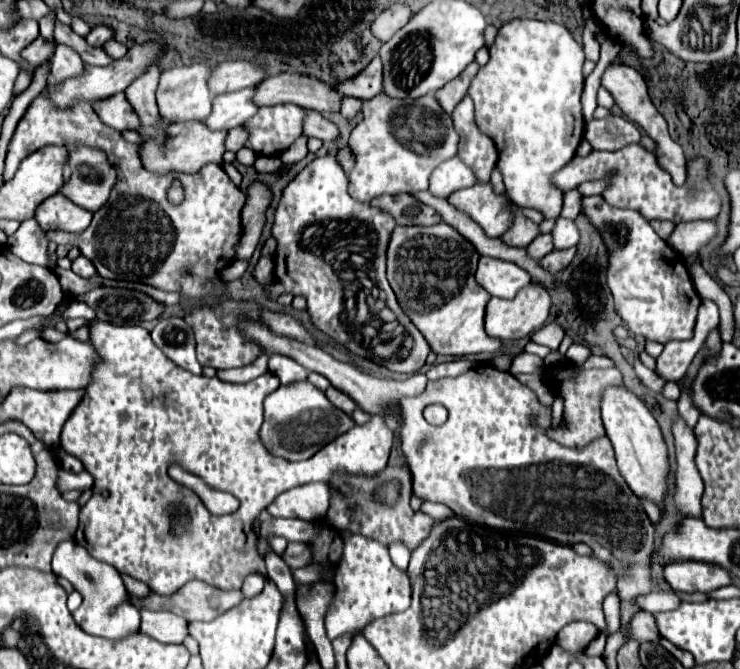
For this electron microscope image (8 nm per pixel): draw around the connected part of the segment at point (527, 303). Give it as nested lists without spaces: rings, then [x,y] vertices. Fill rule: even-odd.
[[[530,284],[526,288],[522,288],[516,298],[512,300],[506,300],[506,298],[492,298],[486,306],[486,320],[484,320],[484,326],[486,326],[486,332],[494,338],[502,338],[502,340],[520,340],[520,338],[528,338],[532,336],[536,330],[540,330],[548,316],[550,316],[550,306],[552,306],[552,300],[550,300],[550,294],[538,286],[538,284]]]

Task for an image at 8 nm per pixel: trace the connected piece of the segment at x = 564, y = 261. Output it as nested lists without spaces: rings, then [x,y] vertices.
[[[576,248],[556,250],[556,252],[550,252],[548,256],[544,256],[544,258],[540,260],[540,264],[542,264],[546,270],[550,270],[552,274],[556,274],[556,272],[564,270],[564,268],[574,260],[574,256],[576,256]]]

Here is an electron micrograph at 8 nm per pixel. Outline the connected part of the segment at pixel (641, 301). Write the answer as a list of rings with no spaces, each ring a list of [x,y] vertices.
[[[602,196],[584,198],[582,210],[590,222],[600,228],[610,250],[608,286],[614,296],[616,314],[628,324],[630,332],[662,344],[690,338],[702,300],[694,290],[684,258],[674,252],[636,210],[612,208]]]

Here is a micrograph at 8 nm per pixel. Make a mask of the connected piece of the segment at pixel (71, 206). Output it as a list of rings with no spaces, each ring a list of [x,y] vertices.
[[[62,194],[46,198],[38,210],[36,220],[44,232],[48,230],[64,230],[80,234],[90,226],[92,212],[76,206],[72,200],[68,200]]]

